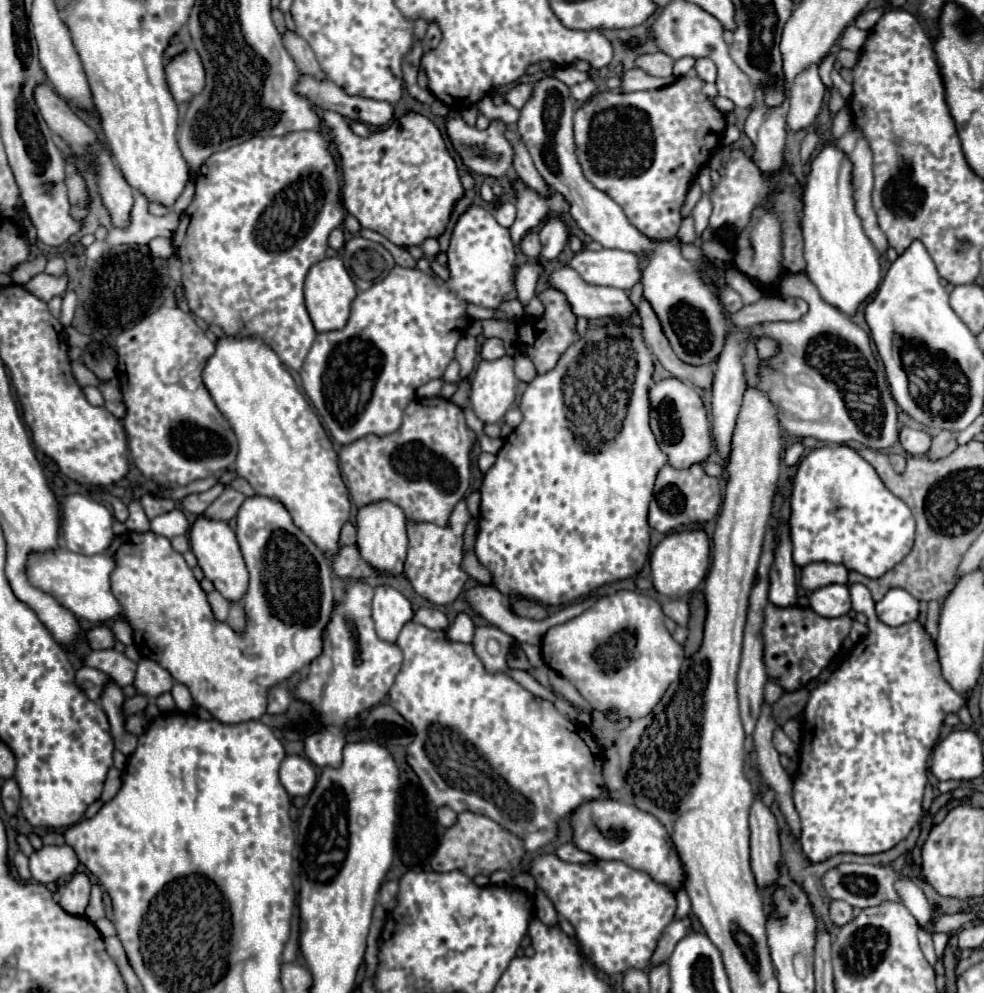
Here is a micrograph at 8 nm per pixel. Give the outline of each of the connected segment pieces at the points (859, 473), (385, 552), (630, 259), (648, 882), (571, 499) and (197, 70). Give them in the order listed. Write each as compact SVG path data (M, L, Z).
M822 446L802 458L792 492L794 564L844 564L868 578L880 578L894 568L914 544L914 516L880 480L874 466L850 446Z
M376 502L358 510L358 550L368 566L378 570L382 576L400 576L404 572L408 536L406 536L406 516L400 506L392 502Z
M582 250L574 254L568 266L574 268L580 278L592 286L614 286L620 290L630 290L642 278L638 258L632 252L622 250Z
M540 854L532 860L530 874L538 882L536 886L544 890L546 896L552 900L558 914L562 914L574 926L576 940L584 950L586 958L590 958L594 966L608 976L622 974L628 968L642 970L650 960L658 944L658 938L662 936L662 930L674 920L674 910L676 910L674 894L664 884L654 882L646 872L634 870L620 860L570 864L570 862L560 862L556 854Z
M618 320L618 324L610 324L610 326L590 326L590 330L562 354L554 370L550 370L548 374L536 376L526 386L520 398L520 410L524 414L524 420L506 438L502 450L496 456L496 464L488 470L482 482L482 506L480 506L482 528L478 528L482 532L478 532L476 546L474 546L480 564L486 566L492 574L492 584L504 596L526 596L546 606L564 606L568 602L574 602L582 596L592 594L600 586L606 586L618 580L626 580L644 568L648 554L650 554L648 504L652 498L656 474L668 462L668 456L658 448L658 442L648 422L648 414L650 414L648 388L652 386L652 372L654 372L652 356L644 344L640 328L624 320Z
M192 46L166 64L166 82L176 102L190 102L204 88L204 66Z

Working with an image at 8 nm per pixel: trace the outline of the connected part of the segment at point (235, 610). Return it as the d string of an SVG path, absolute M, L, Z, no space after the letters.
M230 604L230 616L228 616L228 626L232 626L232 630L236 632L244 632L246 628L246 618L244 618L244 608L242 604Z

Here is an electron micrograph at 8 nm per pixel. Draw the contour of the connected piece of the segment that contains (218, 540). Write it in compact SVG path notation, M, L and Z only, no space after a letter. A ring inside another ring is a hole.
M200 516L190 528L190 546L198 560L198 566L202 568L204 576L214 584L214 588L224 598L228 598L228 602L240 602L248 590L248 570L246 570L242 552L238 548L234 530L226 522L212 522Z

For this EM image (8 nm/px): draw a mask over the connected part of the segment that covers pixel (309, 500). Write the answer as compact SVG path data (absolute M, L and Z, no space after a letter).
M220 338L214 356L206 362L204 384L224 418L230 422L240 444L232 470L246 478L256 494L280 500L288 508L294 524L326 554L328 560L332 560L342 548L340 530L350 518L348 490L338 470L338 454L334 452L326 430L276 352L260 338Z

